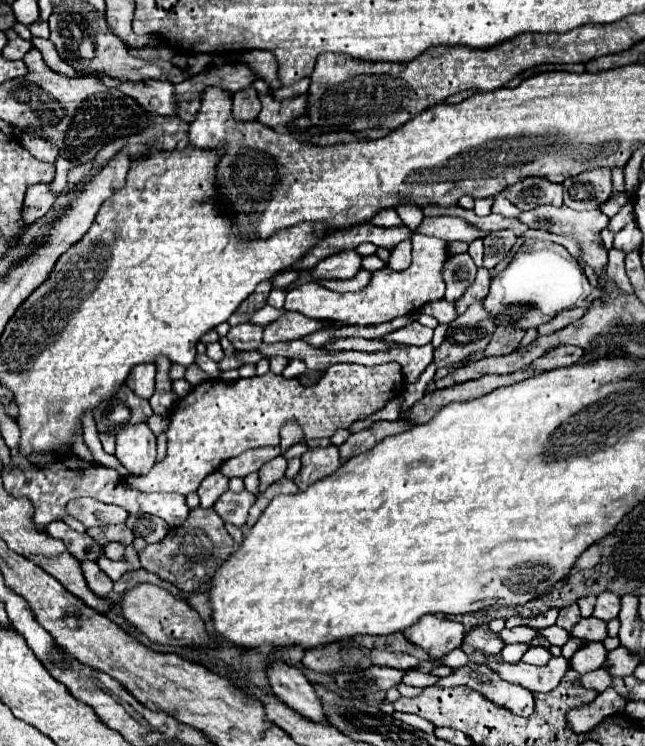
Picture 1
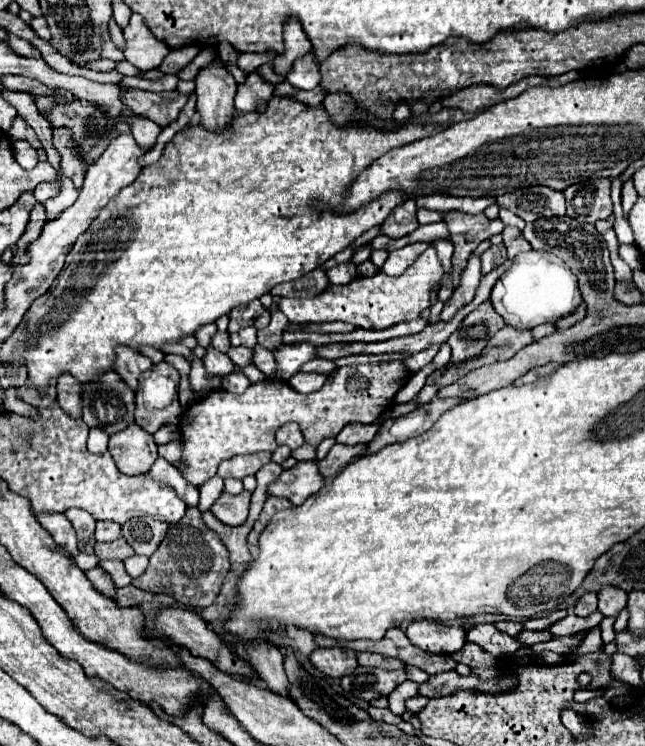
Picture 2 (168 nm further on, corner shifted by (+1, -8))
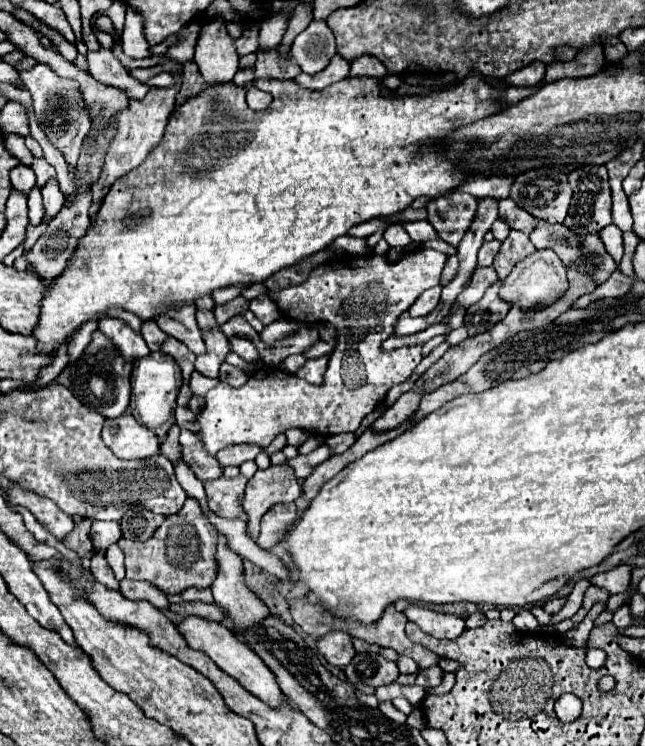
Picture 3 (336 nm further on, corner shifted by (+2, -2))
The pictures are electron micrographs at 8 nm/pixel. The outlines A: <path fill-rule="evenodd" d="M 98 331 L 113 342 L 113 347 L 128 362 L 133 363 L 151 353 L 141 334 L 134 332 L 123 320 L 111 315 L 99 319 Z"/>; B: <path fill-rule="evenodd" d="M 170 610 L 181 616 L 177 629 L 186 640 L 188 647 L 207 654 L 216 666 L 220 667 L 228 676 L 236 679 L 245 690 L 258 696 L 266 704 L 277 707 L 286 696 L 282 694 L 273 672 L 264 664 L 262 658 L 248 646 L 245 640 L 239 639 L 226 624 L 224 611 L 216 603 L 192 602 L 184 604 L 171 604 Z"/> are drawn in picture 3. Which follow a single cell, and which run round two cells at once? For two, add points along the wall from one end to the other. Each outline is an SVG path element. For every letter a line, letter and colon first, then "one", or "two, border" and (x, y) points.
A: one
B: two, border (182, 618), (185, 615), (198, 615), (210, 620), (225, 622)

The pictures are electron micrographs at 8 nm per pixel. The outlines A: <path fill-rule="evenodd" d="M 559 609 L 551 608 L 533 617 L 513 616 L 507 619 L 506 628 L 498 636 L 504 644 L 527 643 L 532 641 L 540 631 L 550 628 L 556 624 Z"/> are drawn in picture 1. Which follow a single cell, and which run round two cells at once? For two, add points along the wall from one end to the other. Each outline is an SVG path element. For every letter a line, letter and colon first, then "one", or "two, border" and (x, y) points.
A: two, border (506, 628), (527, 625), (539, 631)

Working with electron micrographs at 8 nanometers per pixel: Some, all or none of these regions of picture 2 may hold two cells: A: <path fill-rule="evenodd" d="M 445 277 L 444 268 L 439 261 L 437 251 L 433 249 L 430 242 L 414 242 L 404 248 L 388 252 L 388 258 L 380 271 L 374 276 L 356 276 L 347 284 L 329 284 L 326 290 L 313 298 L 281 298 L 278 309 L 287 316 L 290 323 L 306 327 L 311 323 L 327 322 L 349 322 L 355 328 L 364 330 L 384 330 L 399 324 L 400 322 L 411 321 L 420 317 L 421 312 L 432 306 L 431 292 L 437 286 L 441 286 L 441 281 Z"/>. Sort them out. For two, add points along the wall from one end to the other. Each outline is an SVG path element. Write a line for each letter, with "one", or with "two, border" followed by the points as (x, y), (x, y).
A: two, border (429, 244), (399, 275), (388, 275), (380, 271)

